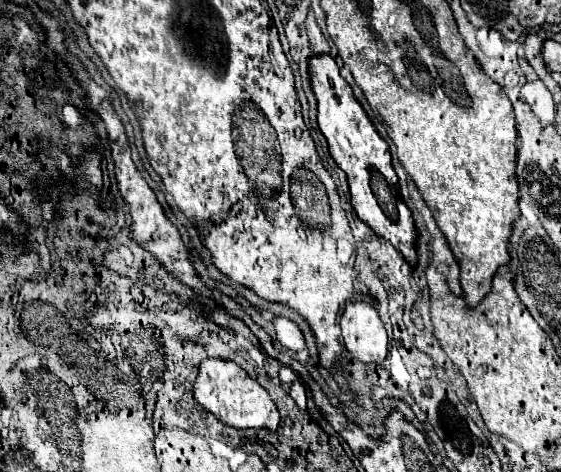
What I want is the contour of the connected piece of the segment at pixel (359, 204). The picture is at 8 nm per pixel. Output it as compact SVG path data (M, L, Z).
M328 53L312 55L308 59L308 73L312 93L318 101L318 127L330 145L332 159L348 175L350 201L354 211L378 235L388 239L404 255L408 263L414 265L416 263L414 221L410 209L406 207L398 191L398 177L392 169L390 149L386 141L376 133L372 121L356 101L350 85L340 75L336 61Z

